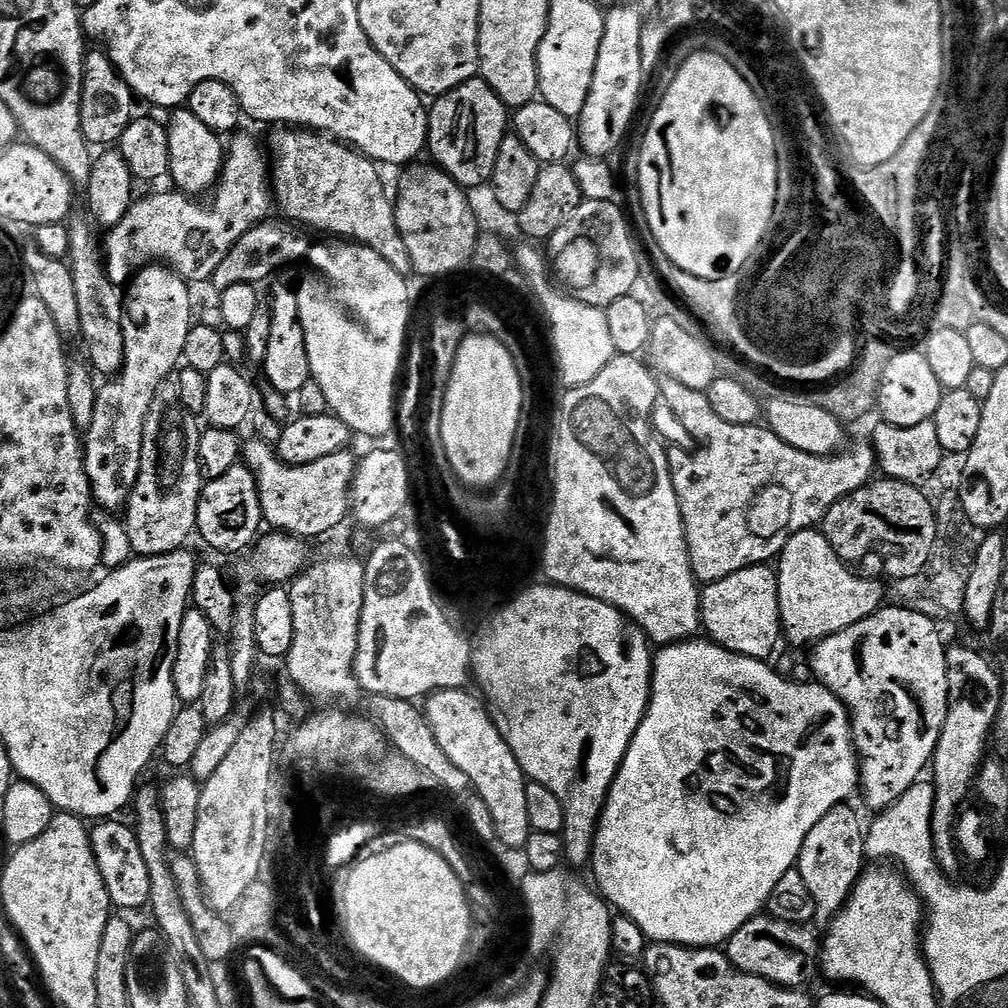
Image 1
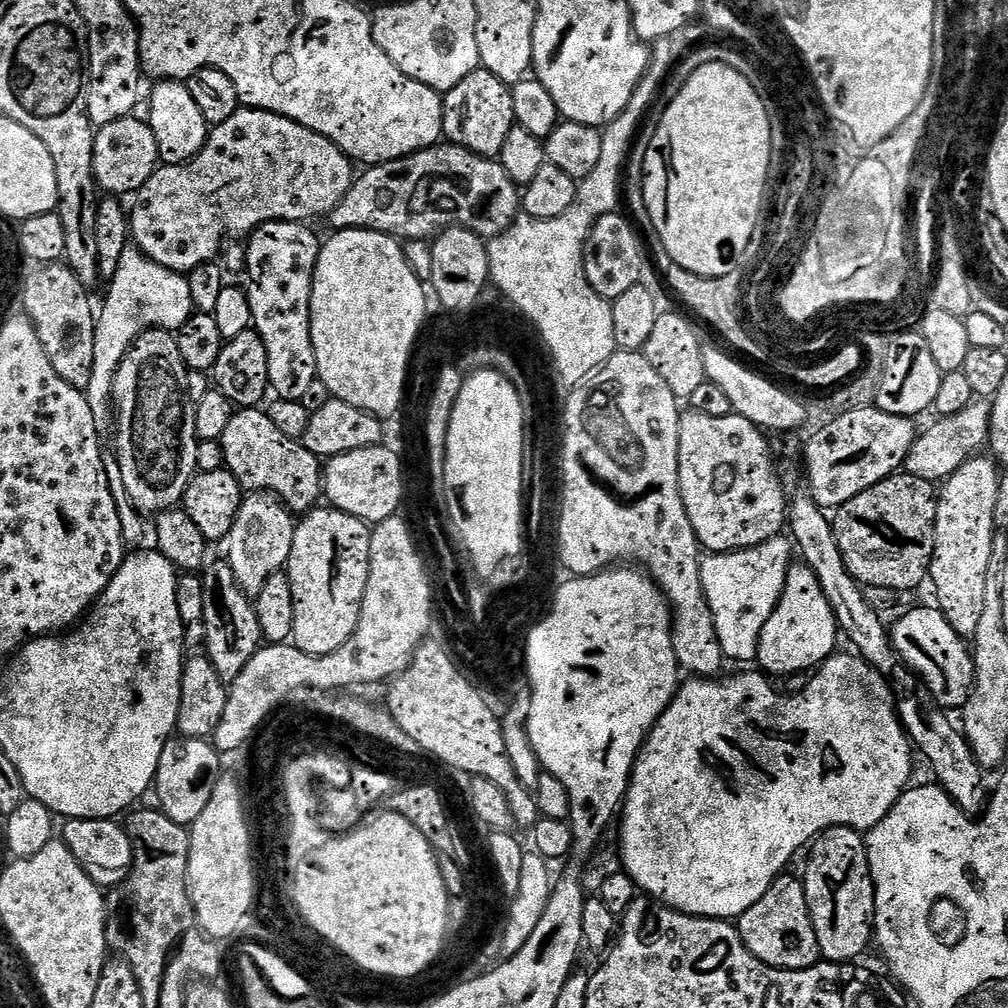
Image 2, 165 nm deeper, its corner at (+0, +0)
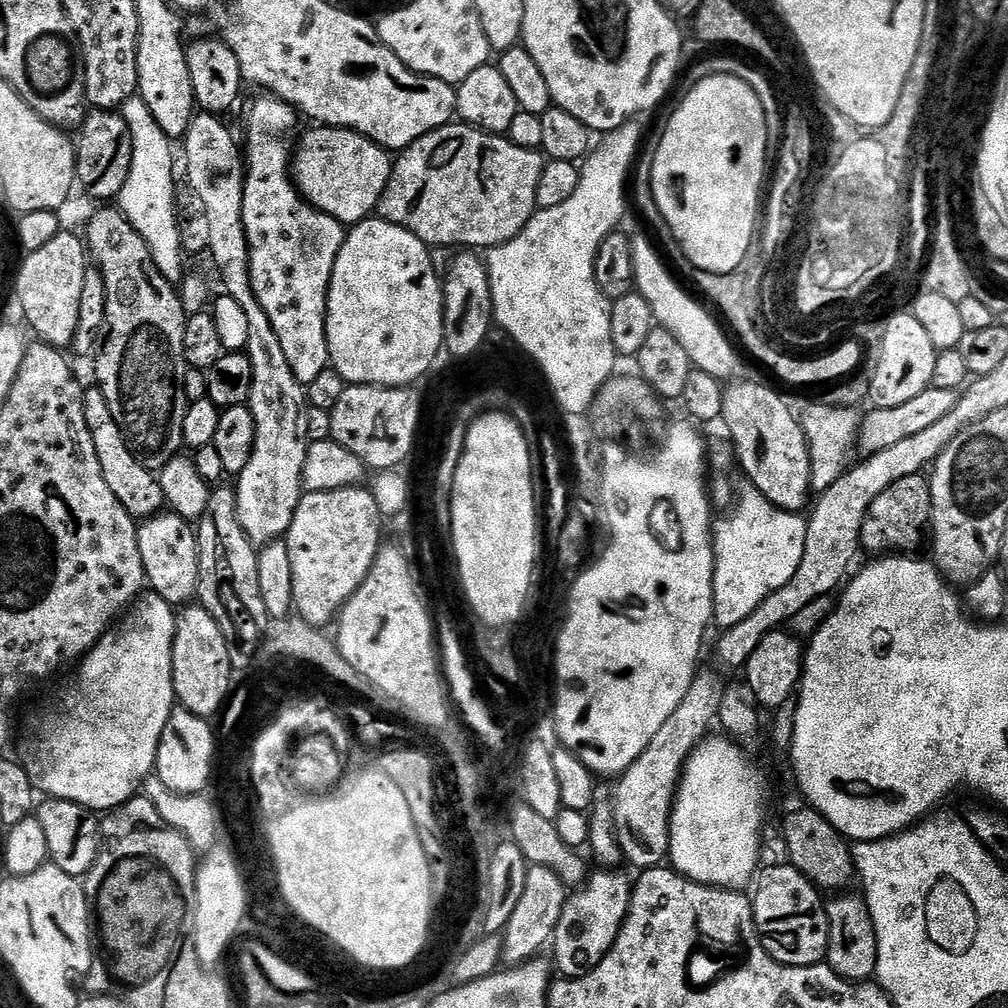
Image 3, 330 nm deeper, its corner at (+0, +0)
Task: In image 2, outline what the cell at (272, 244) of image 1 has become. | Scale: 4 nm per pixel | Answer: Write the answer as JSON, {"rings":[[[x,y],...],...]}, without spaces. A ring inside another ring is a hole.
{"rings":[[[441,142],[433,148],[424,148],[409,156],[391,160],[385,164],[374,164],[363,169],[355,177],[340,205],[330,214],[332,228],[361,228],[394,236],[401,242],[428,240],[445,232],[448,228],[469,228],[481,238],[500,236],[512,227],[521,215],[521,189],[506,174],[499,159],[479,156],[457,144]]]}

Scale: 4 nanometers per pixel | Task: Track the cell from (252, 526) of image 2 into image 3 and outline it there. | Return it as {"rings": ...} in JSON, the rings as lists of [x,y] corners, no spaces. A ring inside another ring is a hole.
{"rings":[[[200,112],[193,115],[188,133],[182,137],[184,144],[184,172],[188,175],[188,188],[196,195],[200,208],[204,211],[204,224],[208,227],[208,252],[212,255],[212,264],[224,283],[223,291],[246,313],[246,322],[250,335],[246,338],[246,351],[250,358],[250,367],[254,370],[254,378],[250,382],[250,398],[247,408],[254,418],[254,446],[250,454],[250,462],[235,477],[236,513],[242,530],[249,540],[257,546],[273,544],[274,541],[287,537],[290,522],[294,522],[294,510],[302,495],[300,475],[308,453],[308,431],[306,430],[306,388],[294,378],[290,364],[286,362],[286,354],[278,343],[278,334],[274,334],[274,326],[270,326],[270,318],[266,318],[266,310],[258,306],[258,298],[250,282],[250,250],[246,242],[246,230],[242,226],[242,194],[244,193],[244,177],[246,160],[242,148],[236,145],[232,132],[223,124],[219,115]]]}

